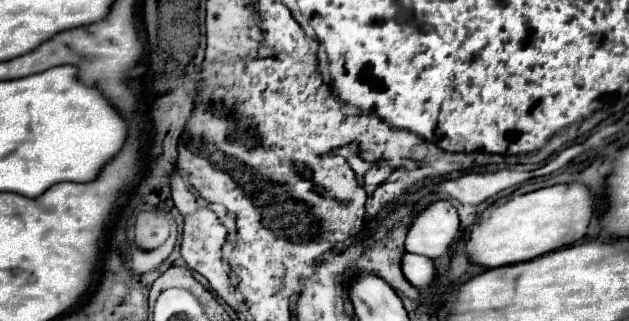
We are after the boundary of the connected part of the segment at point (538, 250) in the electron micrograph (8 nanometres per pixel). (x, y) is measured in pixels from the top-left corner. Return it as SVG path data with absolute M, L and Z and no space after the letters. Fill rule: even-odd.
M553 185L537 189L509 199L507 203L495 207L483 223L475 225L467 243L467 257L471 263L481 267L501 267L521 261L531 261L533 257L545 255L559 247L571 245L583 239L597 217L591 215L593 197L585 185Z

